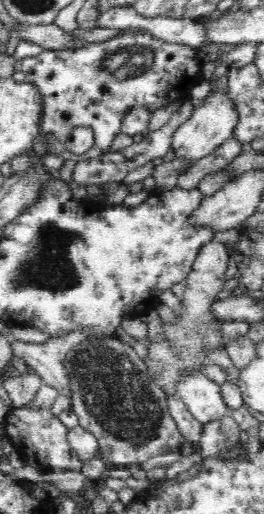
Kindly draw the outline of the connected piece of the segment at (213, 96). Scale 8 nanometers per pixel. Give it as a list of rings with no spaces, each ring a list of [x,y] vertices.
[[[215,76],[209,79],[210,91],[208,91],[204,103],[200,107],[194,107],[191,116],[182,122],[182,125],[174,132],[171,148],[176,157],[184,157],[196,163],[202,157],[210,155],[216,147],[220,147],[228,139],[235,137],[234,131],[240,123],[240,112],[238,112],[236,100],[230,96],[229,91],[222,91],[219,80],[216,81],[218,87],[212,89],[214,81],[216,81]]]

